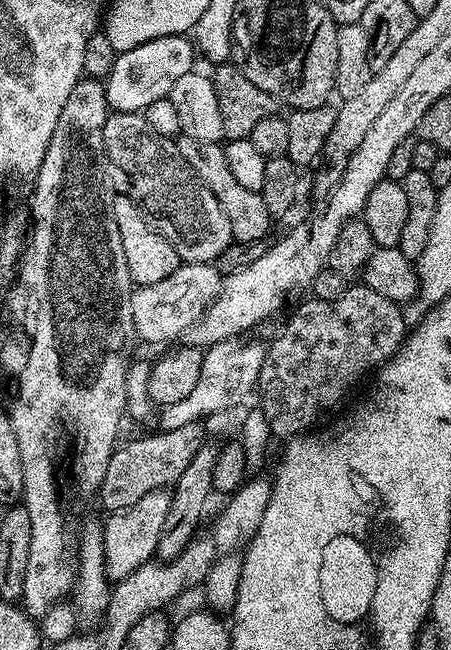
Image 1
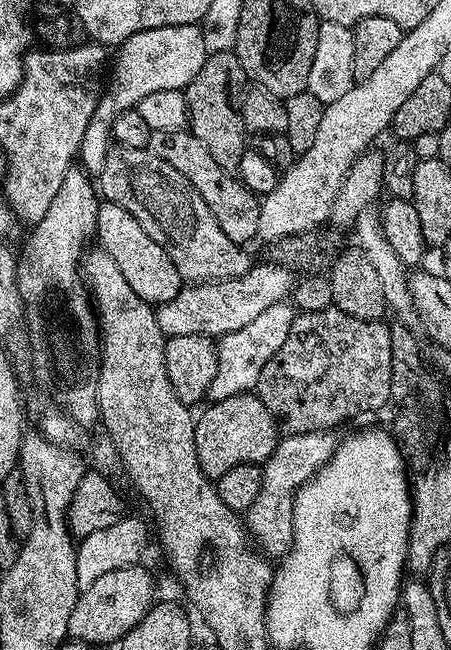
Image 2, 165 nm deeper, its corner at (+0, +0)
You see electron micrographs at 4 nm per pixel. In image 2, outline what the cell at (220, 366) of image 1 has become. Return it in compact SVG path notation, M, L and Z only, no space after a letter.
M285 302L268 307L258 318L253 318L242 330L234 330L230 334L219 337L218 374L214 374L214 382L210 382L207 394L209 401L215 402L222 398L234 398L234 394L252 392L258 382L262 368L290 334L291 324L298 319L298 313L291 303Z

